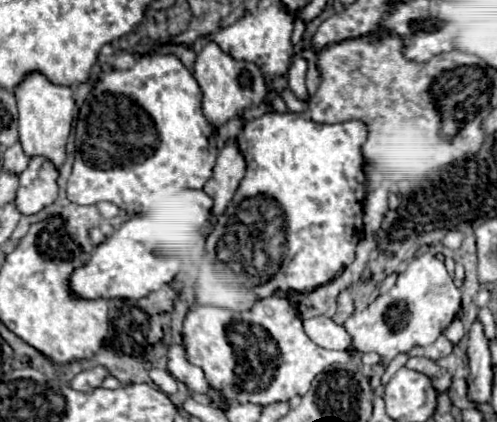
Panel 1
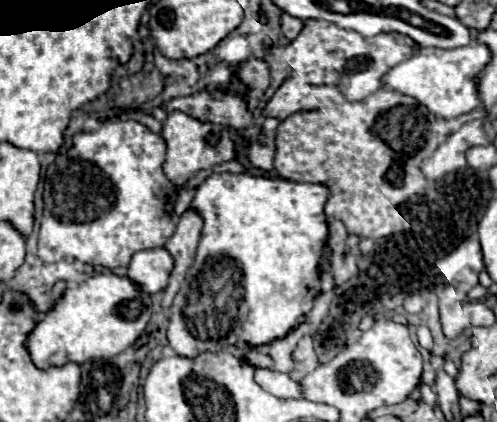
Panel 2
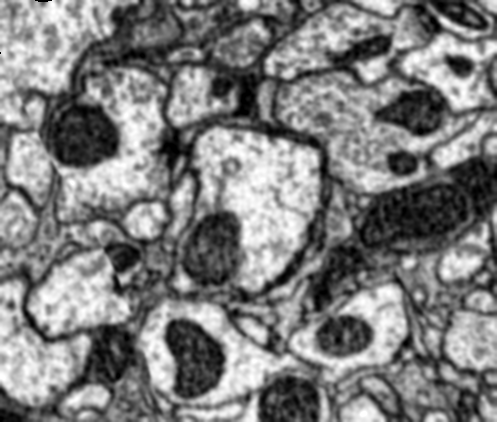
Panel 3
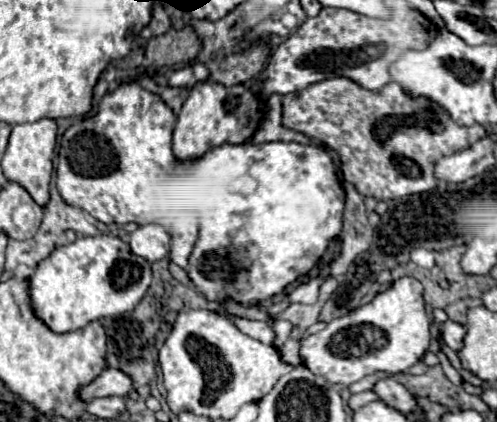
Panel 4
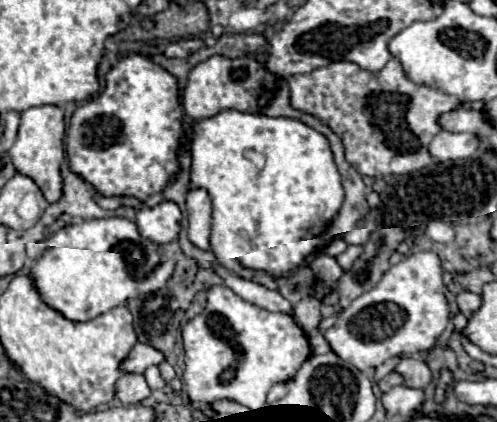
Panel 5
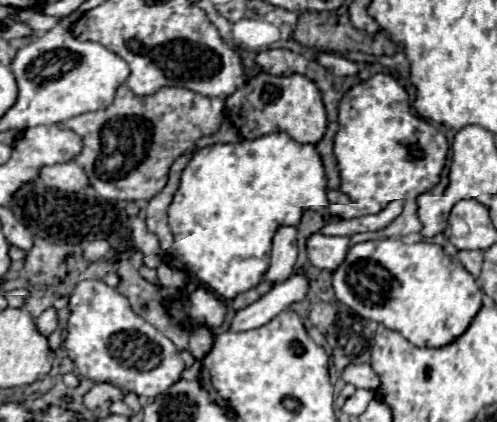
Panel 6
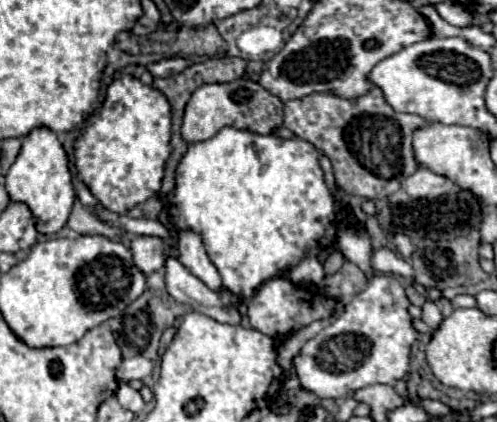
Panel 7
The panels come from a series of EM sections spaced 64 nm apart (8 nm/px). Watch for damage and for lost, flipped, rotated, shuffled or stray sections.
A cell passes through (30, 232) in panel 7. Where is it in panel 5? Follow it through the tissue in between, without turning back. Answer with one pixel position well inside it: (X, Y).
(5, 210)

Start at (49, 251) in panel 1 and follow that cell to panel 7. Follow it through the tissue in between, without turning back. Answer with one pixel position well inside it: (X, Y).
(49, 395)

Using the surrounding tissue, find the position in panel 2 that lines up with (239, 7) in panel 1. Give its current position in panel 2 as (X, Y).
(206, 73)

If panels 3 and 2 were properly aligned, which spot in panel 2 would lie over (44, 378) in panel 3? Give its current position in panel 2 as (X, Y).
(39, 414)

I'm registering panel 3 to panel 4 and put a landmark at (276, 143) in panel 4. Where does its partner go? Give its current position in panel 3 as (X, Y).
(266, 133)

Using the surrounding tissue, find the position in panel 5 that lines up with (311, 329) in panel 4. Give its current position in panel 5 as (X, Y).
(338, 308)

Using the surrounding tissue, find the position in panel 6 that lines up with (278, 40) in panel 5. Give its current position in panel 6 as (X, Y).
(231, 58)

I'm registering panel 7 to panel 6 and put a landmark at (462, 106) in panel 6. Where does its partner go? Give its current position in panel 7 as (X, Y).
(51, 105)

